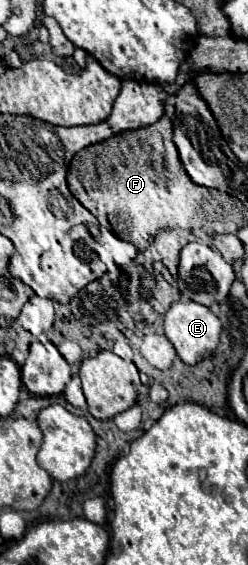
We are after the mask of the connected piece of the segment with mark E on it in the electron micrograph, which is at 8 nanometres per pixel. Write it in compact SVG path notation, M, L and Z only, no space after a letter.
M193 300L173 302L171 308L165 314L165 336L169 338L169 342L173 344L177 356L185 364L195 364L195 362L203 360L203 358L211 356L211 352L219 344L219 334L221 334L219 318L207 306L197 304Z

